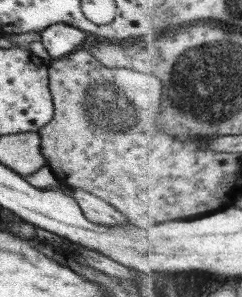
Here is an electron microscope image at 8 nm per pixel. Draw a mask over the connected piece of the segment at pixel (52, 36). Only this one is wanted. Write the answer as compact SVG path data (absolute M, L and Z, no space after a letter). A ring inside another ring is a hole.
M53 24L40 32L40 41L44 49L55 60L77 50L87 35L88 33L84 30L68 24Z

